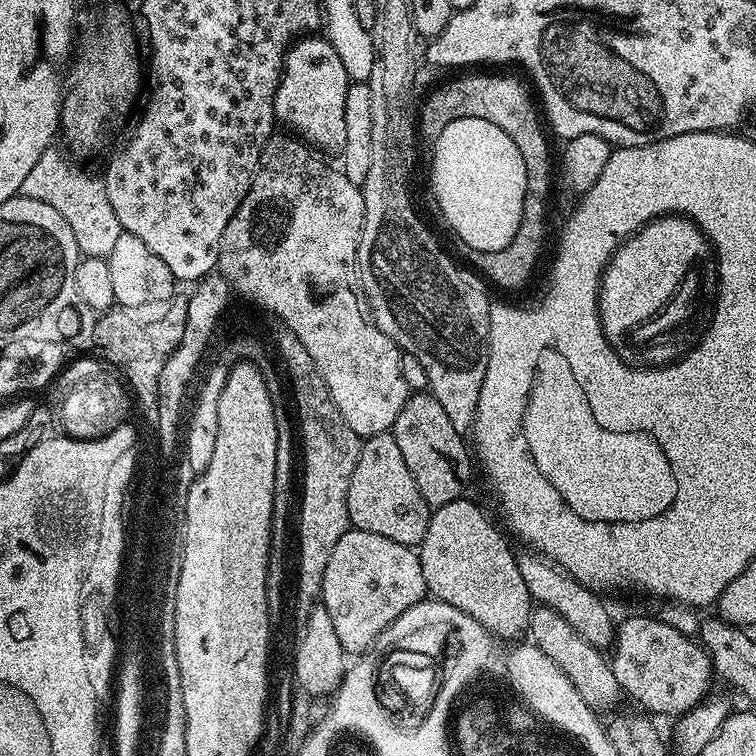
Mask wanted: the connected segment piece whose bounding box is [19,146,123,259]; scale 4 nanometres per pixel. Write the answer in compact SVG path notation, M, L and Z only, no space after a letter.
M57 147L47 148L43 152L33 169L26 174L19 195L53 206L54 210L66 219L66 224L73 231L74 240L83 257L107 259L123 232L118 218L115 217L114 208L106 198L103 181L72 164Z

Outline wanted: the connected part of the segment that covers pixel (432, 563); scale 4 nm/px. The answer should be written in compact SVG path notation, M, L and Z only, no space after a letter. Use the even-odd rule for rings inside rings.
M468 499L446 502L428 517L426 534L418 545L422 578L426 578L428 587L427 595L437 596L441 605L458 606L458 610L466 613L473 625L479 626L493 637L516 636L520 631L523 633L527 629L528 620L532 617L532 595L530 590L526 590L526 581L518 571L517 553L512 552L511 546L508 545L509 537L503 531L500 533L487 514L474 501Z

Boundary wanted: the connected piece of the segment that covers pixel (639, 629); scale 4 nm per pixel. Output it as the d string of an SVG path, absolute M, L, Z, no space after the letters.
M632 616L629 620L619 621L616 638L610 649L610 663L614 678L618 678L618 686L627 699L629 696L630 699L637 700L645 713L657 712L660 716L672 716L671 718L683 716L705 699L710 692L708 687L714 681L712 657L708 655L708 649L703 648L693 637L674 630L674 626L666 626L666 622L653 617L651 620L648 616Z

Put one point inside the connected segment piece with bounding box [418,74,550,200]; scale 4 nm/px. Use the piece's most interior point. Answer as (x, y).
(503, 100)

